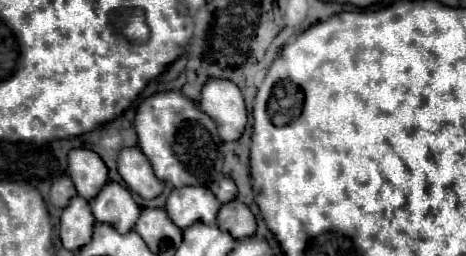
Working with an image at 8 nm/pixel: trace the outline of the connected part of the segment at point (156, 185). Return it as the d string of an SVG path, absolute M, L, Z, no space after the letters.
M122 148L118 154L118 174L126 182L126 186L138 196L152 200L162 194L164 184L154 176L148 158L140 152L140 148Z

